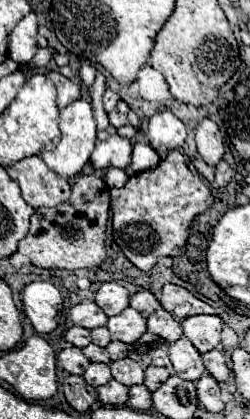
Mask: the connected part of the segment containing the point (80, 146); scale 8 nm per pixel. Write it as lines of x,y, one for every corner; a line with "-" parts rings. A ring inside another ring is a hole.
75,100
73,104
63,108
61,116
59,116
59,128
61,128
61,142
57,144
57,148
53,152
43,152
41,158
59,176
75,178
85,168
85,164
89,164
89,158
91,158
91,152
95,150
97,140
96,121
93,118
89,102
87,100

